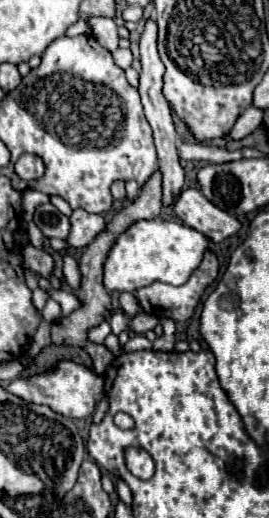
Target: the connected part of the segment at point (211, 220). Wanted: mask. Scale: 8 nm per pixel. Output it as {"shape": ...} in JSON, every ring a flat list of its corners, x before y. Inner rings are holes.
{"shape":[[185,189,173,203,175,215,189,227,205,233,213,243,221,243,239,231,241,223,207,201,201,191]]}

